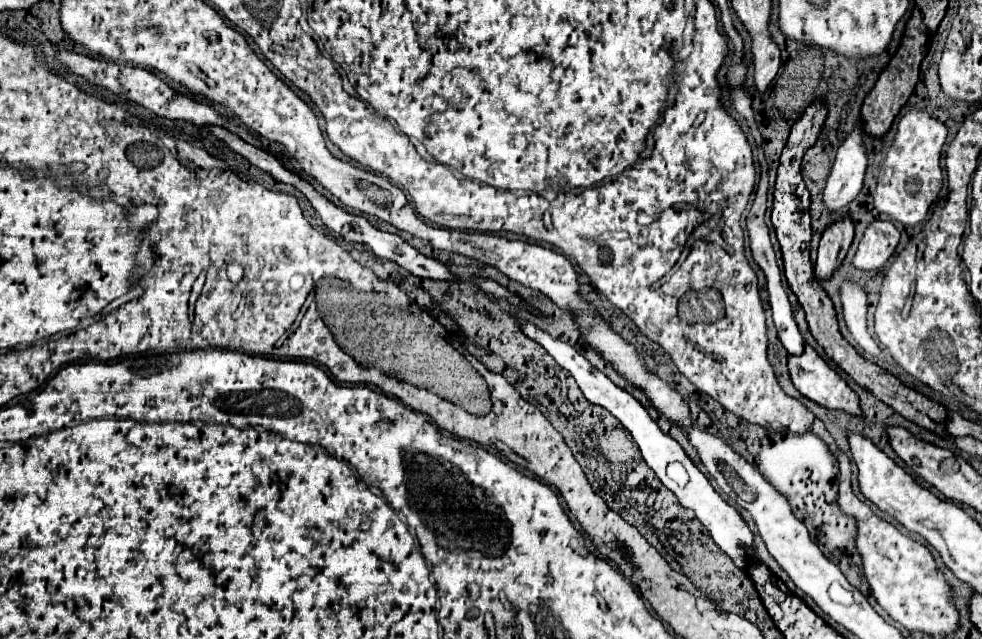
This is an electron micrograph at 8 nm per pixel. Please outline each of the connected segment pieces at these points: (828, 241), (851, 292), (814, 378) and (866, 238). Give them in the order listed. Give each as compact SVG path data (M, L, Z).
M840 218L832 222L820 238L818 248L818 260L816 260L816 278L824 280L830 278L832 272L842 264L846 258L846 252L854 238L854 222L852 218Z
M844 280L840 284L840 300L844 308L844 320L852 338L862 346L866 354L880 356L880 348L866 328L866 292L858 282Z
M804 344L804 352L800 356L792 356L788 354L788 370L790 370L790 380L792 384L796 386L796 390L814 400L816 404L820 406L826 406L826 408L834 408L834 410L844 410L844 412L850 412L850 414L860 414L860 402L858 402L858 396L850 390L850 386L830 368L830 366L820 366L818 364L826 364L818 352L810 346L810 344Z
M874 220L858 244L854 266L860 270L878 270L894 254L900 242L900 232L890 220Z

